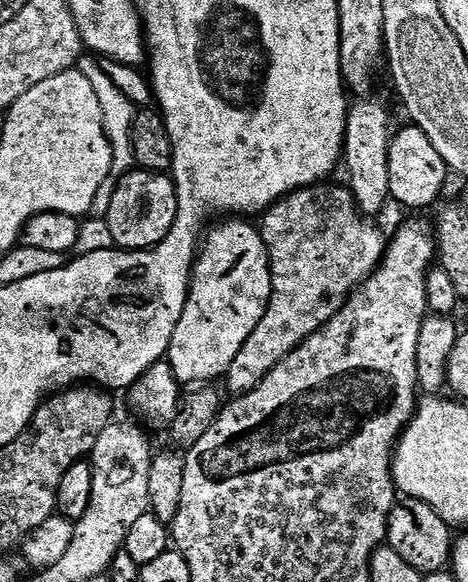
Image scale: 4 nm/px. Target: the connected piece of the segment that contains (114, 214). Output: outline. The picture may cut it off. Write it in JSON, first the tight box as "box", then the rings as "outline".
{"box":[106,169,178,251],"outline":[[[133,169],[125,171],[119,176],[120,180],[115,180],[110,197],[110,205],[106,212],[108,218],[108,231],[112,234],[112,239],[117,248],[125,251],[147,251],[157,247],[170,233],[174,225],[174,217],[178,213],[178,197],[176,196],[176,184],[172,181],[171,174],[159,171],[142,171]]]}

